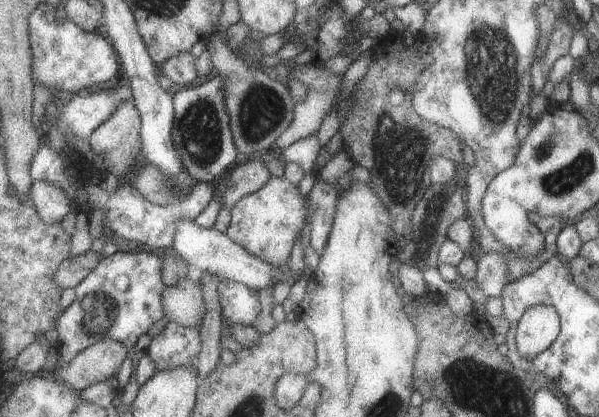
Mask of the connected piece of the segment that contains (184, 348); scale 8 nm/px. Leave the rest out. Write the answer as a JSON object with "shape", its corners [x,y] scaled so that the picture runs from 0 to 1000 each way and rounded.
{"shape":[[[282,772],[277,787],[252,815],[245,847],[260,887],[280,887],[297,878],[321,880],[324,854],[337,847],[336,782],[304,787]]]}

